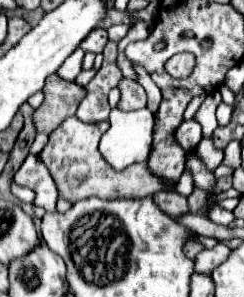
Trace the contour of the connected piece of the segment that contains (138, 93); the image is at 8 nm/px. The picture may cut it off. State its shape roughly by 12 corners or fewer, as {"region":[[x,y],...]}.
{"region":[[122,78],[118,88],[120,110],[130,112],[146,106],[140,84]]}

